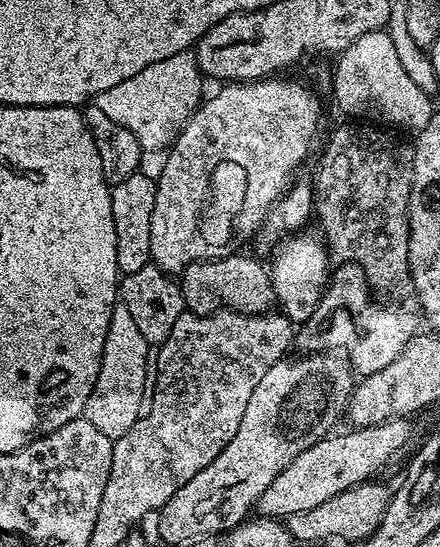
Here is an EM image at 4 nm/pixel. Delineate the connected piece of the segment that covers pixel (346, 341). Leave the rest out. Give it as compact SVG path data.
M355 261L337 264L330 273L333 277L348 277L348 307L347 310L331 310L326 313L324 325L328 335L321 336L322 345L341 353L349 361L351 372L360 377L374 375L374 371L382 371L389 363L394 363L406 343L418 332L416 326L417 314L408 314L404 309L387 309L384 305L375 305L372 301L364 301L370 294L370 286L364 279L362 267Z

